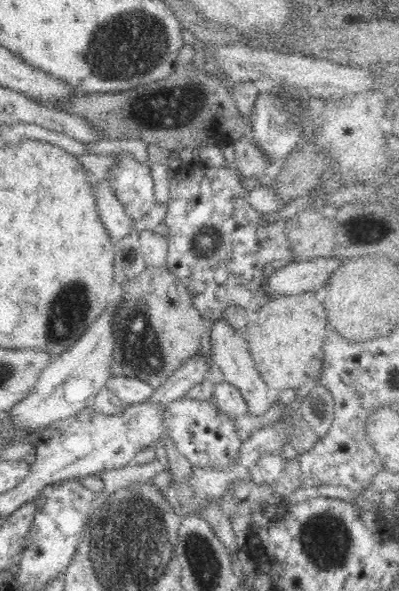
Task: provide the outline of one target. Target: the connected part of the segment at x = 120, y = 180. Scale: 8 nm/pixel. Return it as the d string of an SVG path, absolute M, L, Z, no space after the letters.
M120 151L116 158L109 170L108 184L129 216L138 221L157 204L151 166L141 164L126 151Z

